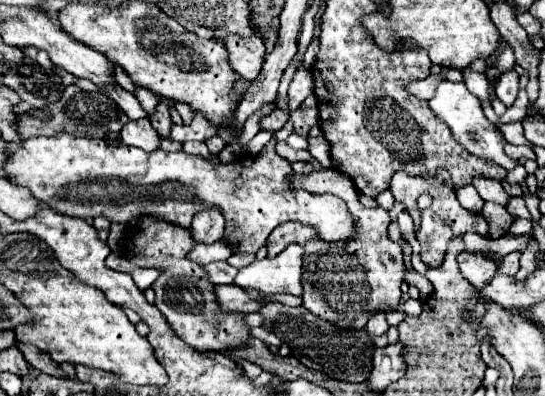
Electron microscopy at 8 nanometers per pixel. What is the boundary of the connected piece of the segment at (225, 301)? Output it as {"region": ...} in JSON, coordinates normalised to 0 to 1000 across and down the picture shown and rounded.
{"region":[[[400,720],[396,745],[400,745],[400,770],[411,785],[433,785],[433,790],[466,790],[477,780],[477,770],[488,765],[488,745],[462,755],[448,730],[433,720]]]}

